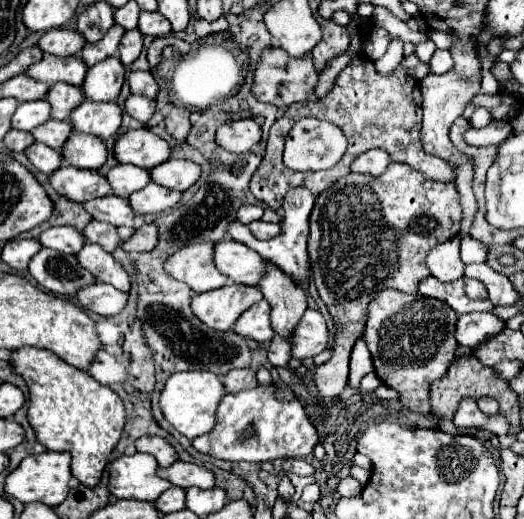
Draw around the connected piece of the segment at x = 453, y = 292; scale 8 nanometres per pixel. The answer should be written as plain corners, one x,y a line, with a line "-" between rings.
427,276
425,280
419,282
417,288
419,288
419,294
423,294
423,296
431,296
431,298
447,302
457,314
475,312
475,310
491,312
495,308
489,298
485,298
485,300
469,298
463,288
463,278
459,278
455,282
439,282
433,276

